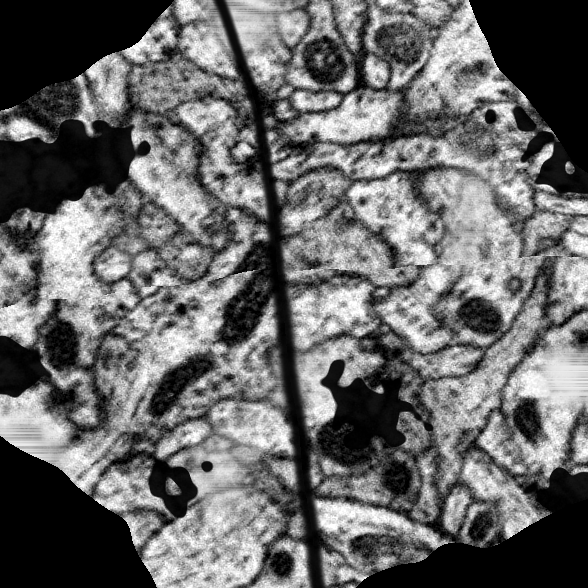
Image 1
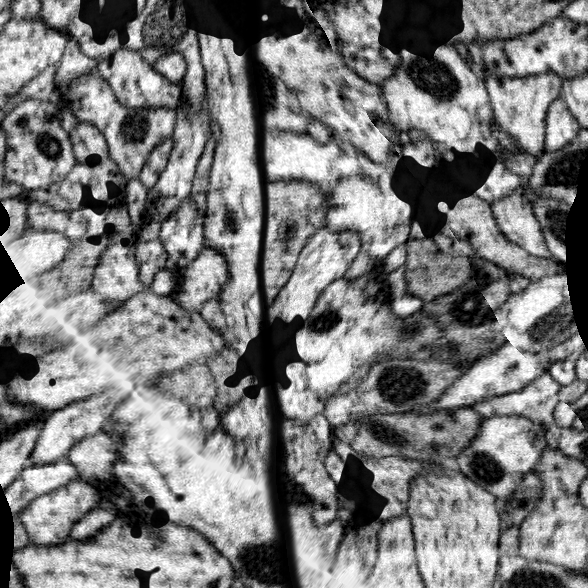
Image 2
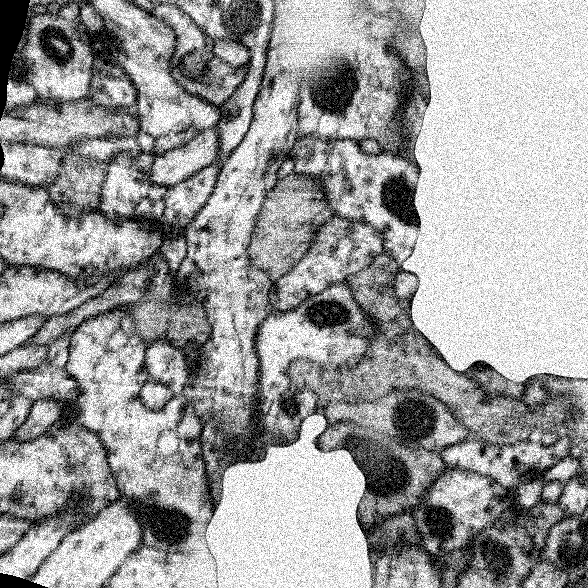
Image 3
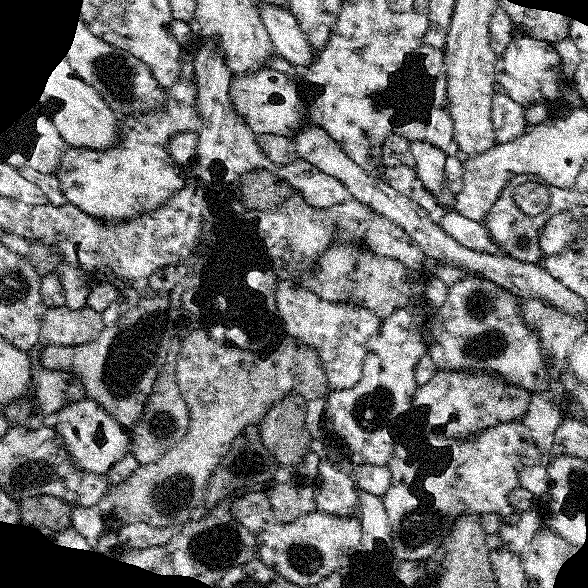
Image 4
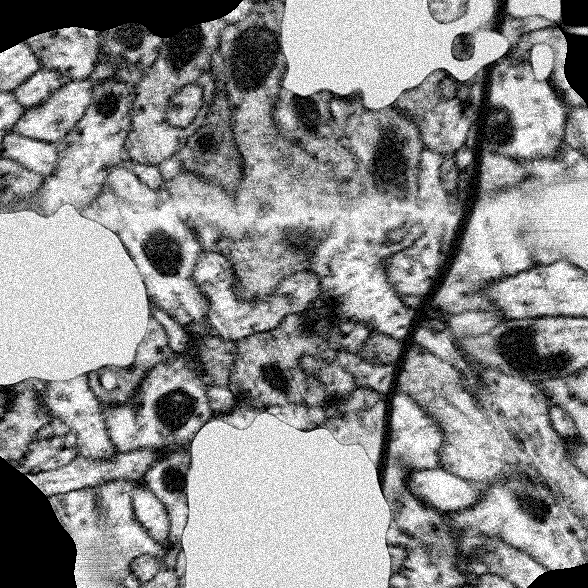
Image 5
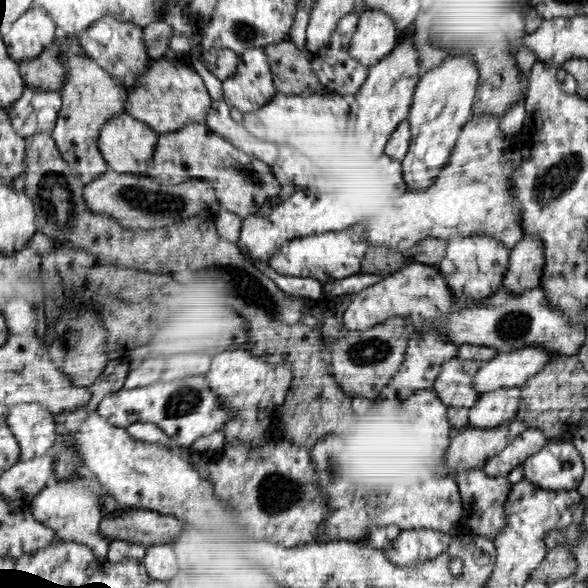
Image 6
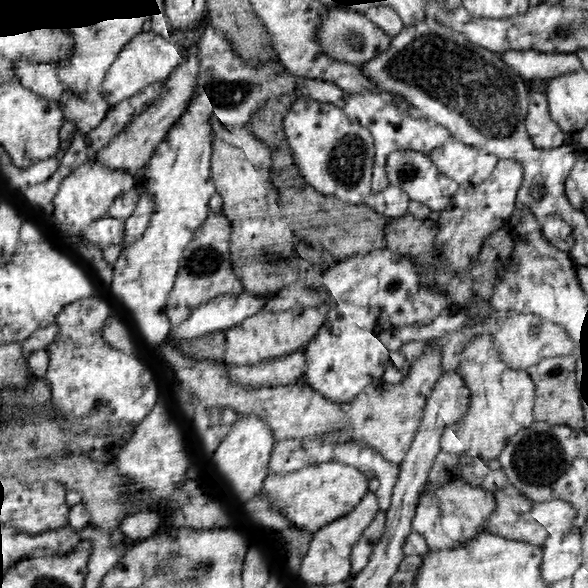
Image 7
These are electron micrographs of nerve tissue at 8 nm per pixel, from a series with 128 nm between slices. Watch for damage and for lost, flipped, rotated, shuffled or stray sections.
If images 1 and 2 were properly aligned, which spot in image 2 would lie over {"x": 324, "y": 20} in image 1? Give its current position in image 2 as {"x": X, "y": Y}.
{"x": 103, "y": 107}

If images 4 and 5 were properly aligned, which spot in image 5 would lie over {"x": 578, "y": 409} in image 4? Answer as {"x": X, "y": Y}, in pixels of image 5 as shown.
{"x": 33, "y": 403}

